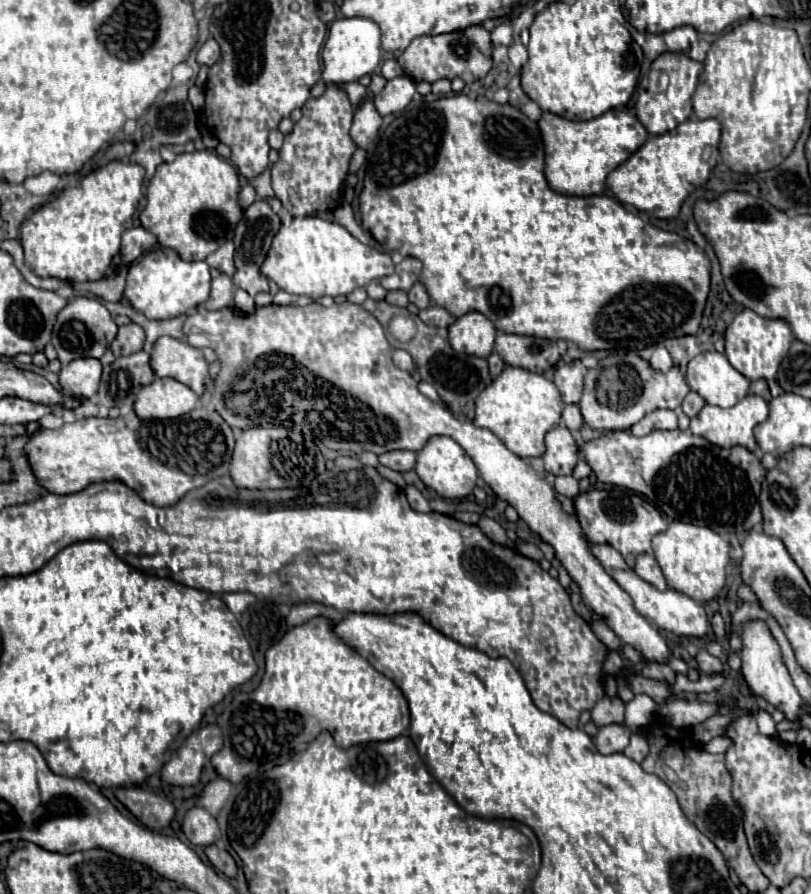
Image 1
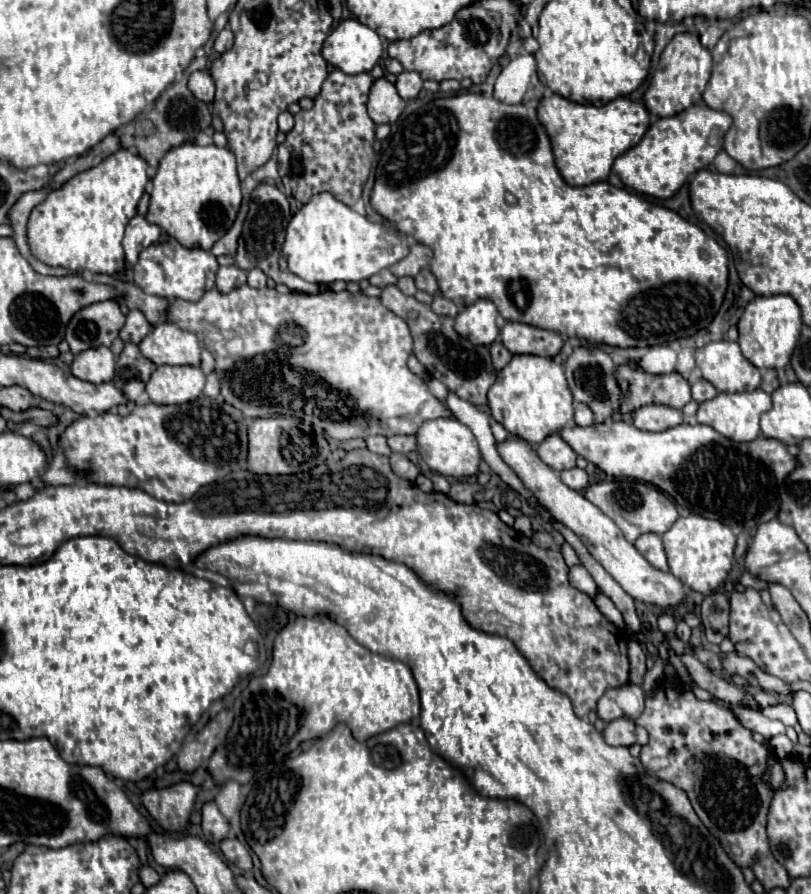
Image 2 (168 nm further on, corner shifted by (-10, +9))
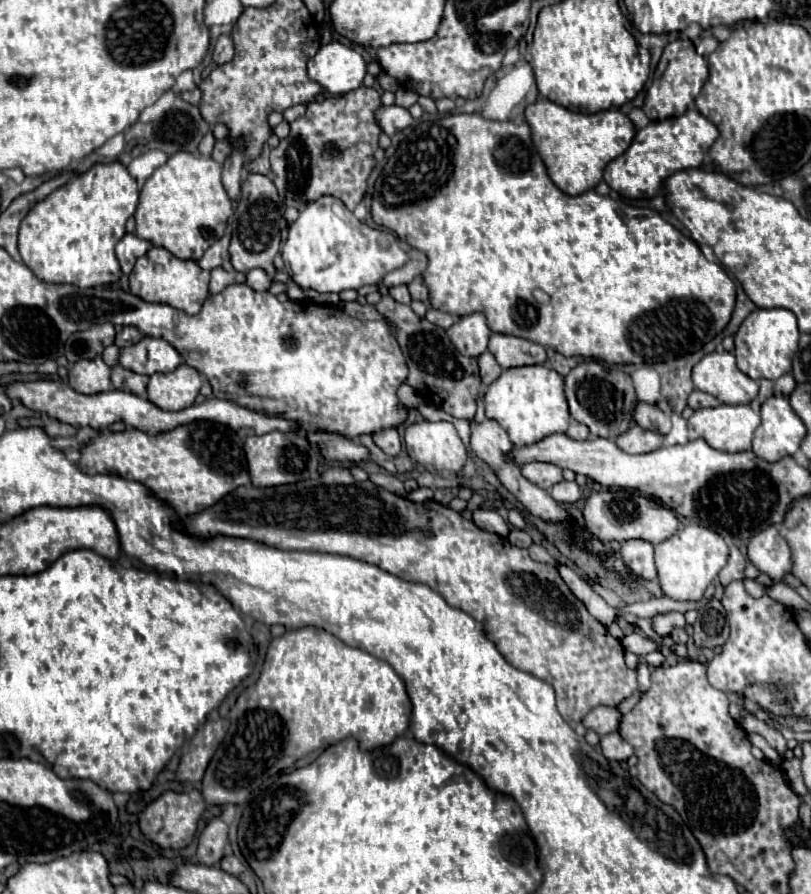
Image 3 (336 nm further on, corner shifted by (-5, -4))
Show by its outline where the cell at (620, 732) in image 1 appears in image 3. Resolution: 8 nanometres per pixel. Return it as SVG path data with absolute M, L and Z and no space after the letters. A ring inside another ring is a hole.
M619 733L603 735L601 737L601 749L609 761L627 761L633 755L633 747L627 741L623 741Z

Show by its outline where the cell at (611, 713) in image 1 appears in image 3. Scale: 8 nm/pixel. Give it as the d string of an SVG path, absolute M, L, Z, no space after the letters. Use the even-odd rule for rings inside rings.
M595 707L585 719L583 725L587 729L593 729L597 735L607 735L619 729L619 721L621 721L621 711L617 707Z

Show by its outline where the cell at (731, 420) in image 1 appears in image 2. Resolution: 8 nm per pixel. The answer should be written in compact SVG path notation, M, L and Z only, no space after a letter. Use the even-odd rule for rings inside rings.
M752 390L752 392L736 392L736 394L726 394L720 392L716 398L706 400L700 404L696 418L700 424L712 426L716 432L722 436L734 440L734 442L750 442L760 436L760 414L772 408L772 400L764 390Z

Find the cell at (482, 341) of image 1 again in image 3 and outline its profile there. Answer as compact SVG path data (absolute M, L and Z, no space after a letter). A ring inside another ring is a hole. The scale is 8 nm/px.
M473 313L461 317L455 325L451 325L447 329L447 335L451 343L459 349L459 353L467 357L479 357L487 351L491 329L487 327L483 313Z

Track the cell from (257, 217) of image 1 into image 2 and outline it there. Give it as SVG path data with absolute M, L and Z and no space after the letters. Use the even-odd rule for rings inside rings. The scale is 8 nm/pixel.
M260 182L252 194L250 194L250 210L246 216L246 226L242 230L242 236L238 240L238 250L236 250L236 266L240 266L242 270L252 270L252 268L260 268L268 278L272 278L276 284L286 284L290 290L296 292L304 292L304 294L318 294L322 290L320 284L312 284L306 282L302 278L298 278L292 272L282 272L278 266L278 258L280 258L280 250L284 244L284 232L290 220L290 206L288 206L288 198L270 182Z

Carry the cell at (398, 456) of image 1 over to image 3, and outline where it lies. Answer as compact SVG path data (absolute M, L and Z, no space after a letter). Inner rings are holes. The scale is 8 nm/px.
M385 429L381 433L373 433L373 441L391 459L395 459L401 453L401 439L395 429Z

